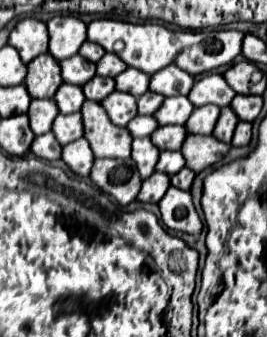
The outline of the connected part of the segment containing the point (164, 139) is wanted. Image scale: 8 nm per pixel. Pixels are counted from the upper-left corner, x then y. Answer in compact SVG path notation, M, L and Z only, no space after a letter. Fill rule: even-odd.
M166 125L166 127L158 127L156 133L152 133L152 141L154 145L158 145L158 149L172 149L178 151L186 139L188 131L182 125Z

